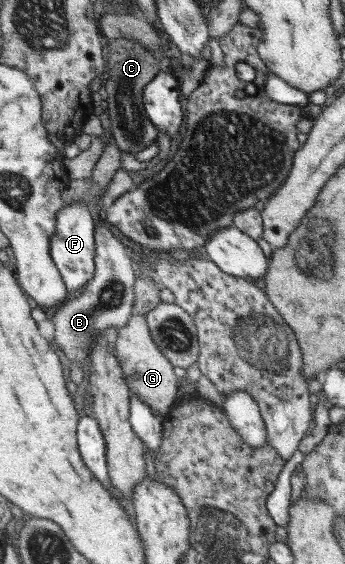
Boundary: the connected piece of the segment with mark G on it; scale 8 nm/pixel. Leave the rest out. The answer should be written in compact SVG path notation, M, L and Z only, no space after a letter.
M131 315L128 323L117 330L116 355L122 362L131 396L139 396L147 406L160 416L167 416L177 400L177 374L171 361L155 342L146 315Z

